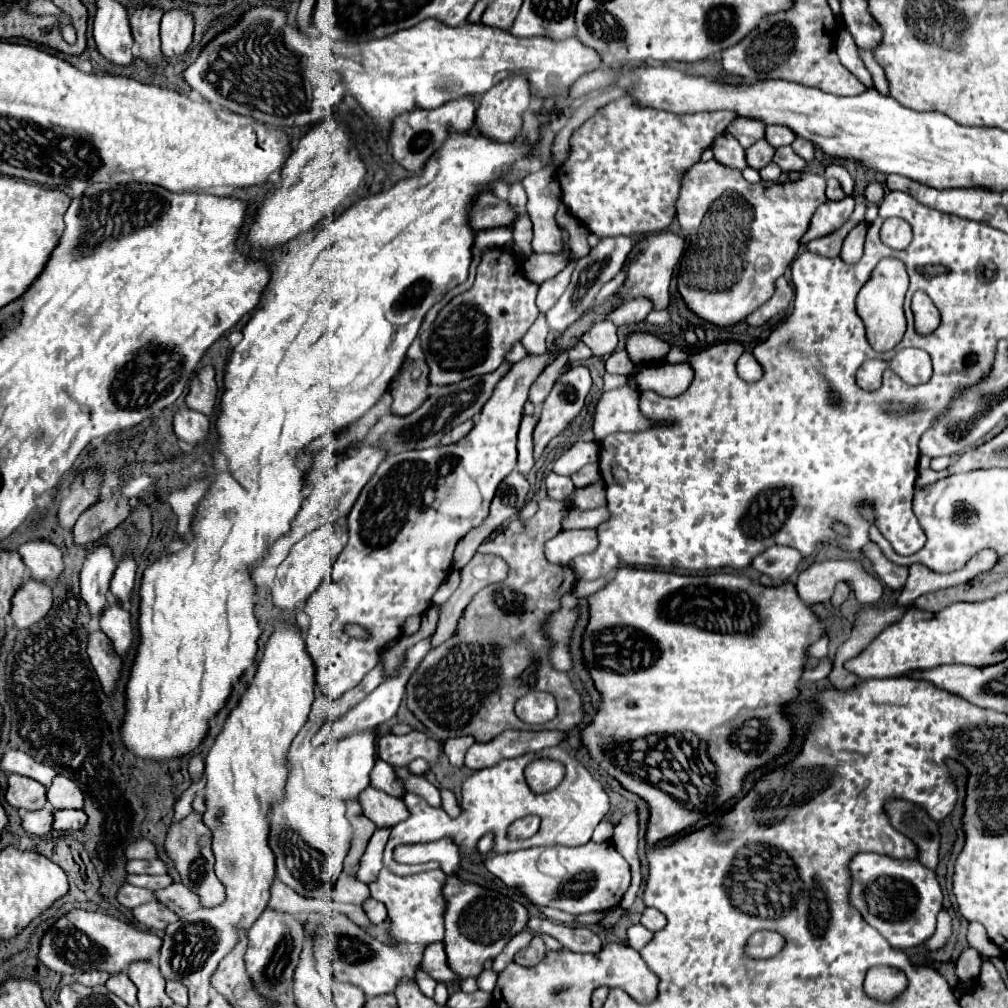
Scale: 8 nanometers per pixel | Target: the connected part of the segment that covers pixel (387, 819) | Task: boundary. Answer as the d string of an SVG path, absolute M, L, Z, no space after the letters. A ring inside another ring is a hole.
M368 786L364 792L360 792L360 804L364 816L368 816L376 826L394 826L408 818L408 810L402 800L388 796L374 786Z

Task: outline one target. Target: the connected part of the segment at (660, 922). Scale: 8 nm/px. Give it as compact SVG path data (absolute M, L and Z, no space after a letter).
M646 908L644 914L642 914L642 918L640 918L640 924L642 924L644 928L648 928L650 932L658 932L660 928L664 928L666 918L664 918L658 910L654 910L654 908Z

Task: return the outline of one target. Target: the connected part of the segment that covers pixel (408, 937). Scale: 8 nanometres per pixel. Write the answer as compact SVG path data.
M382 868L376 882L370 884L370 896L382 902L390 920L390 942L380 942L368 936L366 930L352 924L344 914L328 914L322 936L330 942L332 964L338 970L338 980L354 984L364 990L368 998L392 994L402 980L416 980L416 970L422 960L422 952L430 942L444 938L444 886L446 874L442 870L420 872L416 876L396 876Z

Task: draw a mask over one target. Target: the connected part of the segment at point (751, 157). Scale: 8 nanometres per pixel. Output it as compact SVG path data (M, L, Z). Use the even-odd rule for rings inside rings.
M758 140L756 144L752 144L752 146L746 150L748 166L752 166L754 170L764 168L766 164L770 164L770 162L772 162L774 152L776 152L776 150L774 150L766 140Z

